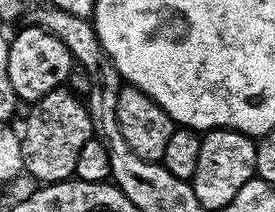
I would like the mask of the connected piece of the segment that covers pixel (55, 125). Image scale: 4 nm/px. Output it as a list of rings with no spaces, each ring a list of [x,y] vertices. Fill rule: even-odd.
[[[61,87],[42,95],[31,106],[28,118],[24,121],[24,131],[22,129],[21,149],[23,172],[32,176],[36,183],[51,183],[54,181],[69,180],[74,174],[74,167],[78,163],[80,149],[90,138],[92,138],[92,124],[88,114],[87,104],[77,94],[67,87]]]

